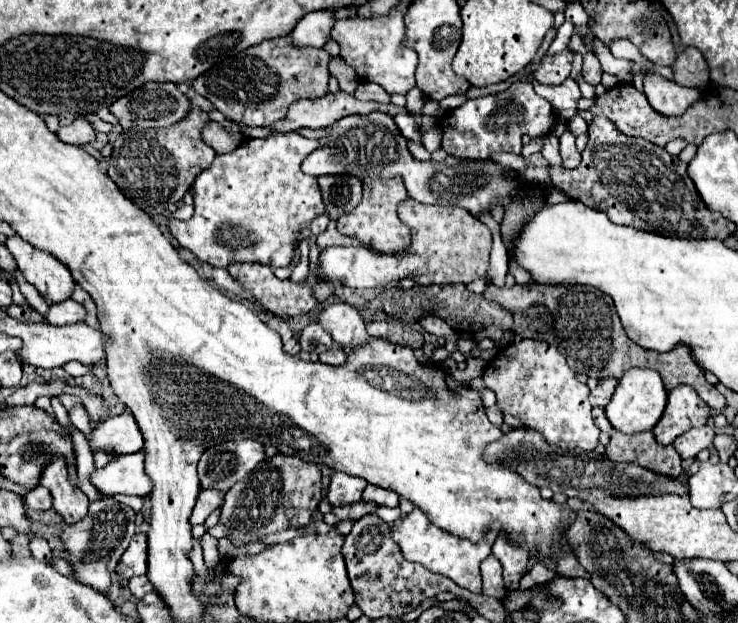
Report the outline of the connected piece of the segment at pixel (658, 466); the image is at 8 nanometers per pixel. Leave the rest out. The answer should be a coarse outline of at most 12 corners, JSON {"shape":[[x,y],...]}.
{"shape":[[615,432],[607,444],[613,462],[637,462],[667,476],[681,474],[673,446],[653,432]]}

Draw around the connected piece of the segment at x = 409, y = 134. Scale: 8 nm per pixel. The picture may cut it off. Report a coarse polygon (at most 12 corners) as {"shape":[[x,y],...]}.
{"shape":[[397,114],[395,124],[407,140],[421,138],[411,114]]}

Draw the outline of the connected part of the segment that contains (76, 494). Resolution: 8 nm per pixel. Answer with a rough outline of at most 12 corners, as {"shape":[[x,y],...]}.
{"shape":[[61,456],[43,468],[39,484],[53,494],[65,522],[87,514],[89,498],[69,482]]}

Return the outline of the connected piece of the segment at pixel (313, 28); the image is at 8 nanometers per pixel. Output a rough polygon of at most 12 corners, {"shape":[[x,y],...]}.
{"shape":[[333,10],[307,14],[289,34],[293,46],[323,48]]}

